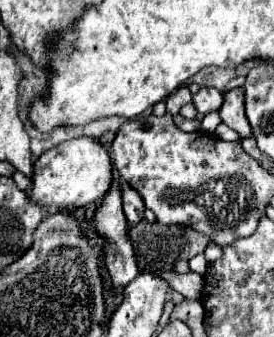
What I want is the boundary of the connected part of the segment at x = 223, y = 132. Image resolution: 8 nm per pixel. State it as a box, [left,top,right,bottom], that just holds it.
[214,124,242,142]

